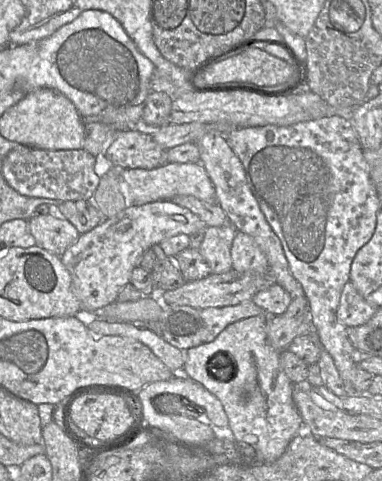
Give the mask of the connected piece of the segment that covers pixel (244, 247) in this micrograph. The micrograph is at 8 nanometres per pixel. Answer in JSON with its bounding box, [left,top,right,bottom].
[231,231,267,273]

